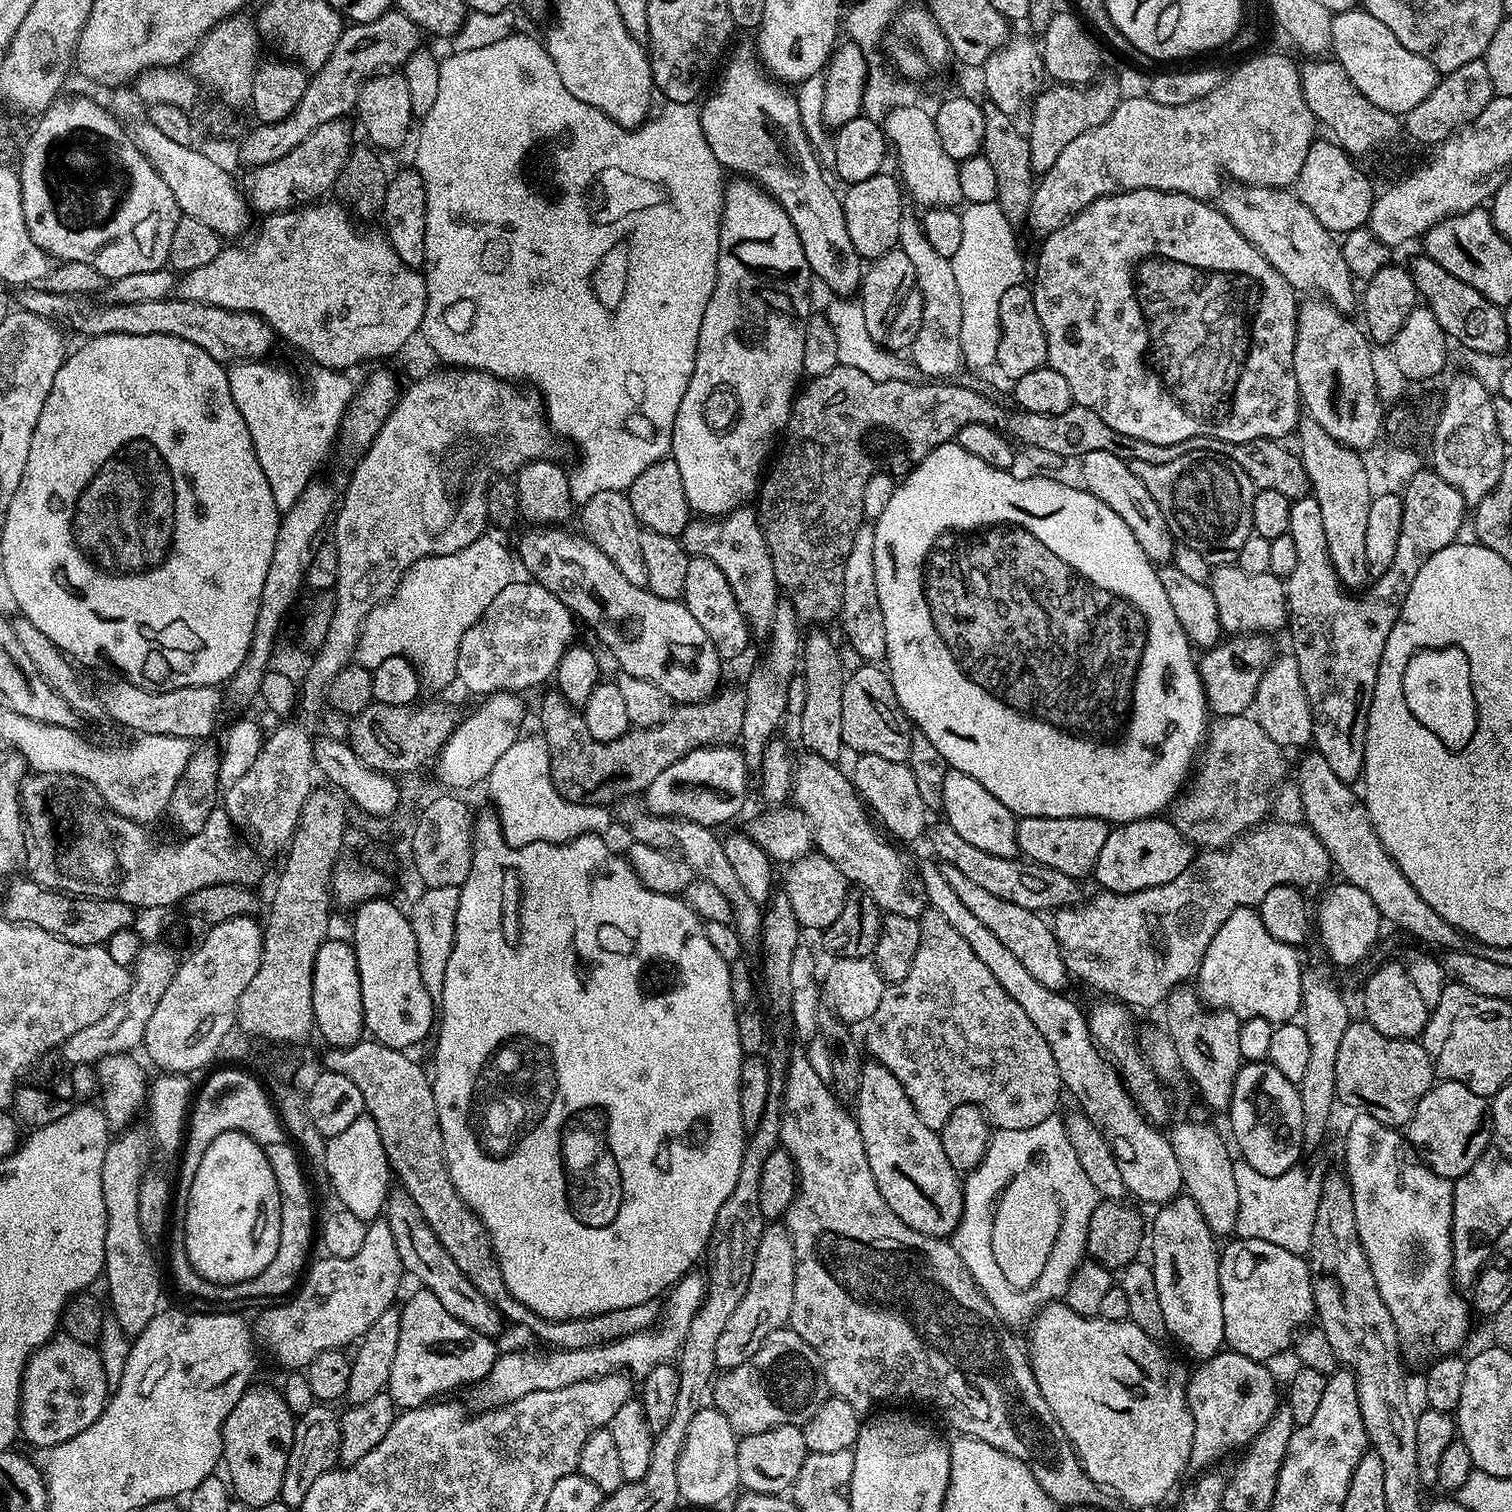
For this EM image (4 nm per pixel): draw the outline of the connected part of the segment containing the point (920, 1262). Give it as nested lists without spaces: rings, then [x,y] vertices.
[[[793,1055],[788,1061],[788,1069],[784,1078],[784,1098],[780,1113],[780,1142],[779,1147],[790,1154],[798,1173],[798,1187],[791,1206],[782,1217],[782,1223],[792,1236],[794,1258],[796,1259],[796,1277],[794,1278],[794,1302],[790,1306],[788,1324],[793,1332],[806,1342],[817,1354],[822,1362],[822,1370],[826,1374],[828,1391],[832,1396],[842,1398],[854,1406],[854,1410],[861,1414],[873,1411],[875,1404],[888,1400],[891,1396],[909,1396],[920,1404],[929,1404],[937,1408],[955,1430],[962,1436],[973,1436],[1006,1454],[1010,1458],[1018,1458],[1034,1474],[1038,1486],[1050,1494],[1050,1498],[1057,1506],[1071,1510],[1074,1506],[1087,1504],[1095,1506],[1100,1500],[1102,1489],[1100,1485],[1087,1476],[1080,1465],[1080,1459],[1066,1438],[1062,1426],[1058,1426],[1058,1418],[1054,1418],[1054,1410],[1046,1406],[1046,1398],[1042,1398],[1042,1390],[1038,1390],[1038,1382],[1032,1373],[1032,1361],[1025,1349],[1015,1340],[1013,1329],[1000,1319],[1000,1315],[990,1306],[990,1302],[982,1294],[980,1287],[974,1282],[970,1270],[966,1270],[966,1262],[958,1258],[958,1250],[947,1239],[938,1236],[927,1236],[902,1222],[890,1206],[882,1198],[878,1190],[878,1182],[874,1182],[874,1174],[870,1174],[870,1162],[866,1162],[866,1150],[862,1146],[862,1134],[856,1125],[856,1117],[838,1099],[830,1087],[829,1081],[818,1078],[814,1066],[810,1066],[807,1055]]]

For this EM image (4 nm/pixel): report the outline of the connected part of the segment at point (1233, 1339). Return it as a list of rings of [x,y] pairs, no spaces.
[[[1232,1238],[1225,1244],[1228,1245],[1225,1248],[1223,1245],[1219,1253],[1218,1266],[1225,1345],[1231,1351],[1251,1360],[1272,1362],[1279,1352],[1284,1352],[1287,1348],[1289,1351],[1293,1347],[1294,1333],[1303,1329],[1313,1319],[1316,1311],[1312,1289],[1313,1269],[1304,1256],[1290,1254],[1290,1250],[1274,1246],[1274,1242],[1262,1242],[1262,1238]]]

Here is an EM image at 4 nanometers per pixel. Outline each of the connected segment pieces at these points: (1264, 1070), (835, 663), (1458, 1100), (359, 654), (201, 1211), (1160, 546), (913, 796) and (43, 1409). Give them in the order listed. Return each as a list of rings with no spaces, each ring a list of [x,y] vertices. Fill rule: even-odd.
[[[1244,1062],[1241,1063],[1240,1069],[1238,1070],[1238,1078],[1234,1082],[1234,1094],[1232,1095],[1232,1101],[1230,1102],[1230,1106],[1228,1107],[1227,1113],[1226,1113],[1226,1119],[1229,1120],[1230,1123],[1232,1123],[1232,1136],[1231,1139],[1234,1141],[1236,1139],[1236,1144],[1238,1147],[1240,1147],[1240,1153],[1239,1155],[1246,1161],[1250,1166],[1254,1166],[1254,1170],[1258,1170],[1258,1174],[1266,1174],[1267,1176],[1277,1176],[1278,1174],[1286,1174],[1291,1170],[1291,1168],[1297,1167],[1301,1163],[1300,1160],[1300,1152],[1302,1153],[1302,1149],[1304,1148],[1304,1115],[1302,1114],[1302,1102],[1300,1101],[1300,1089],[1295,1084],[1291,1084],[1286,1078],[1282,1078],[1282,1073],[1279,1072],[1279,1070],[1274,1070],[1274,1066],[1272,1064],[1269,1064],[1267,1062]]]
[[[816,628],[802,640],[802,675],[806,686],[806,703],[798,717],[800,740],[807,751],[822,758],[839,761],[844,748],[842,738],[842,690],[846,679],[846,669],[840,660],[838,644],[835,644],[822,629]]]
[[[1440,1080],[1418,1102],[1410,1122],[1406,1126],[1406,1140],[1417,1148],[1419,1159],[1434,1174],[1450,1181],[1464,1176],[1480,1160],[1481,1154],[1492,1137],[1490,1104],[1485,1097],[1474,1094],[1462,1082]]]
[[[496,530],[485,531],[470,546],[445,556],[427,556],[400,577],[396,593],[384,601],[379,608],[364,619],[360,641],[354,653],[359,667],[373,670],[391,656],[404,656],[416,668],[425,685],[448,684],[457,679],[459,646],[463,635],[483,616],[483,612],[494,601],[494,596],[501,593],[504,582],[495,576],[508,571],[514,564],[514,552],[500,541],[501,533]]]
[[[247,1131],[218,1134],[202,1154],[186,1206],[184,1241],[194,1270],[225,1286],[262,1274],[278,1251],[281,1199],[264,1144]]]
[[[1090,450],[1085,456],[1079,457],[1078,464],[1079,483],[1084,491],[1106,502],[1106,506],[1110,506],[1110,510],[1114,510],[1114,514],[1118,514],[1118,518],[1122,518],[1126,526],[1130,526],[1130,534],[1134,534],[1138,546],[1142,546],[1153,564],[1163,566],[1169,563],[1174,547],[1173,534],[1166,526],[1162,510],[1158,510],[1158,502],[1154,502],[1150,490],[1146,490],[1138,474],[1134,474],[1131,463],[1118,458],[1118,454],[1110,454],[1110,450]]]
[[[860,754],[855,759],[856,765],[850,768],[850,779],[871,815],[882,828],[884,823],[883,831],[890,832],[891,837],[897,836],[894,837],[897,841],[916,840],[919,836],[921,839],[930,824],[930,808],[924,803],[922,794],[918,794],[918,782],[914,782],[914,774],[907,763],[890,762],[890,758],[878,758],[878,754]]]
[[[57,1334],[36,1349],[24,1367],[24,1377],[20,1387],[19,1435],[23,1439],[25,1436],[32,1443],[33,1449],[49,1448],[58,1442],[66,1442],[74,1438],[74,1434],[82,1434],[82,1430],[86,1430],[99,1418],[109,1395],[102,1358],[99,1357],[97,1349],[91,1344],[78,1342],[78,1338]]]

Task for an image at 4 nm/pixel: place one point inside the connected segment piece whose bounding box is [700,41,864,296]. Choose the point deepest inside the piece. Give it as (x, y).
(753, 126)

